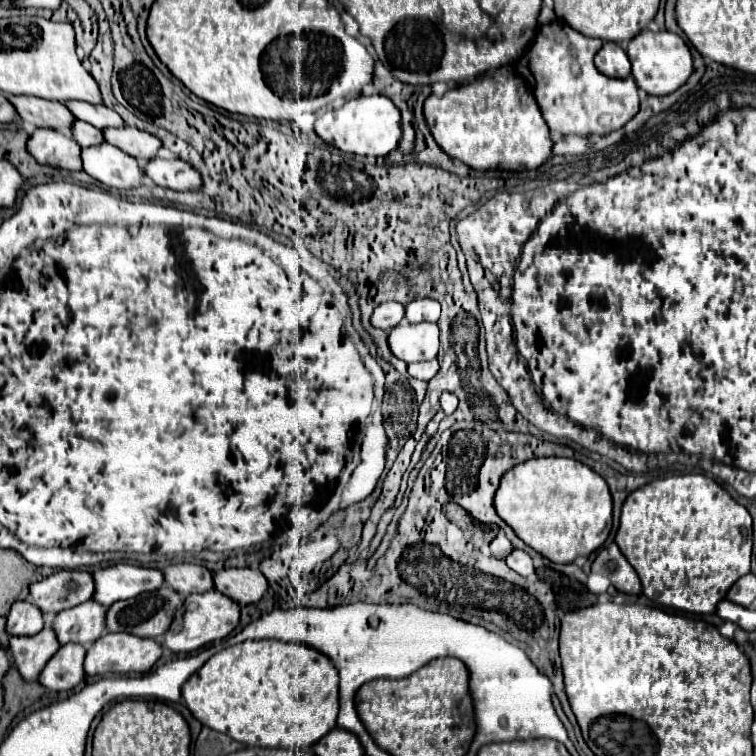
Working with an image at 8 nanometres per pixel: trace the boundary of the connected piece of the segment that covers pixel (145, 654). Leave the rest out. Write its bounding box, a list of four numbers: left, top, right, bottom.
[84,632,164,676]

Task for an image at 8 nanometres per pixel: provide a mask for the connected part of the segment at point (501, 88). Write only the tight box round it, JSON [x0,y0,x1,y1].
[424,66,554,170]

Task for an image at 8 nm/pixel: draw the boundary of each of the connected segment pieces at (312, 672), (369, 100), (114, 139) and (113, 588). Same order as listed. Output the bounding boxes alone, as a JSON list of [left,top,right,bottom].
[[182,640,340,748],[316,94,402,156],[104,128,162,164],[94,564,164,606]]

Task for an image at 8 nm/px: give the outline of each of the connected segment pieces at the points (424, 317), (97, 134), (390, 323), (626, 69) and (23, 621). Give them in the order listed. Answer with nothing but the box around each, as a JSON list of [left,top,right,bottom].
[[406,298,440,324],[72,120,102,148],[372,302,404,332],[594,42,630,78],[6,600,44,636]]

